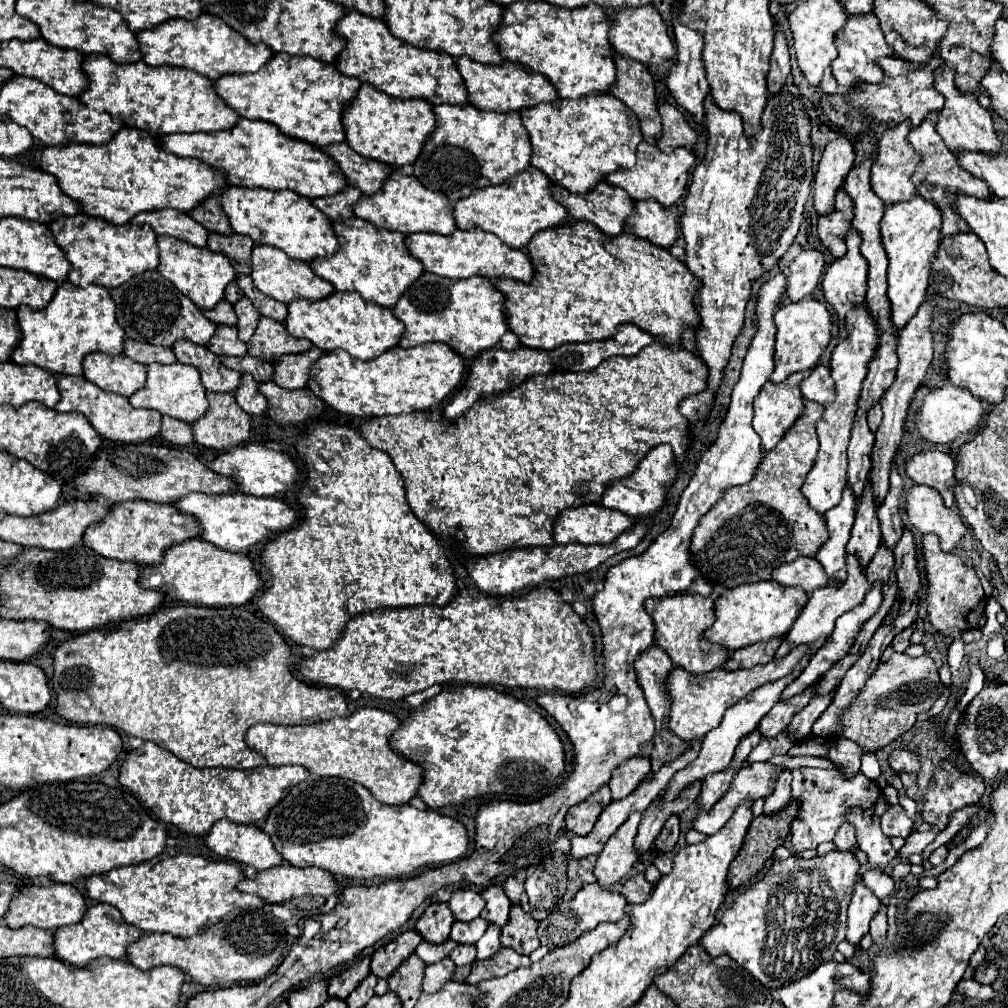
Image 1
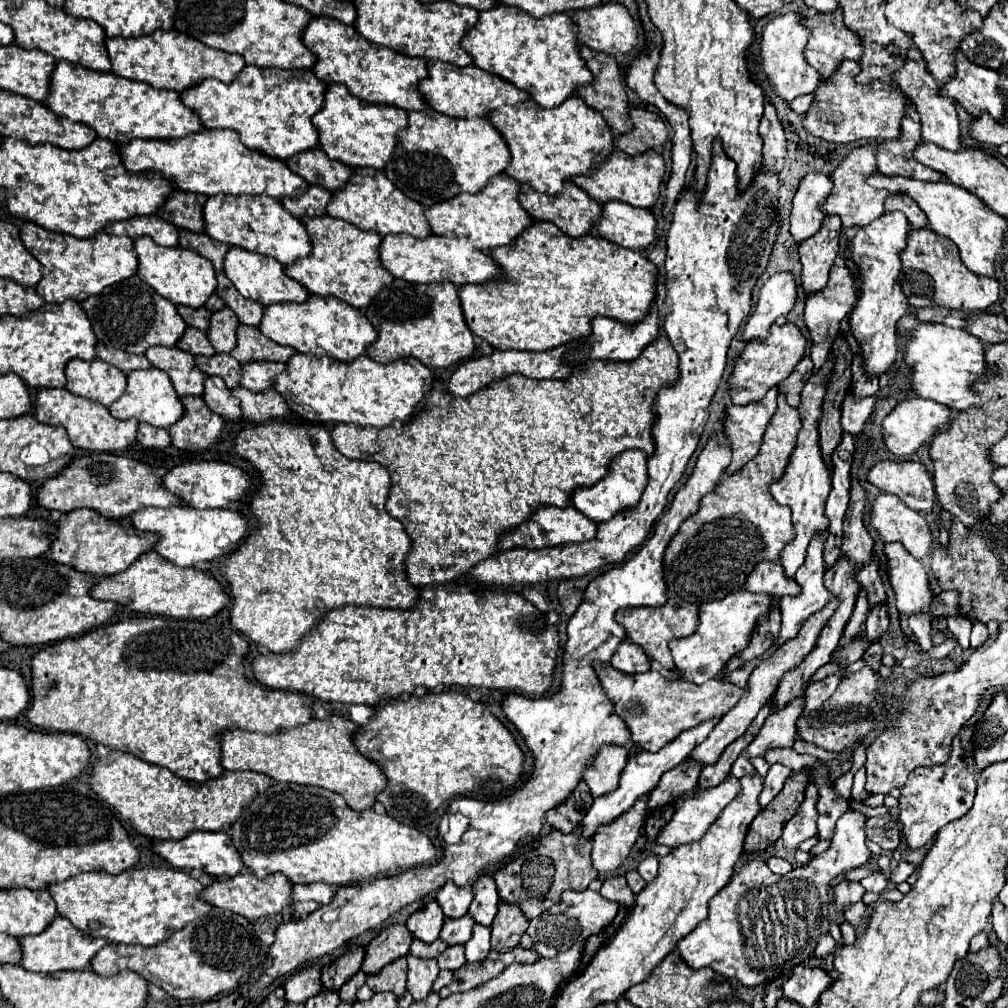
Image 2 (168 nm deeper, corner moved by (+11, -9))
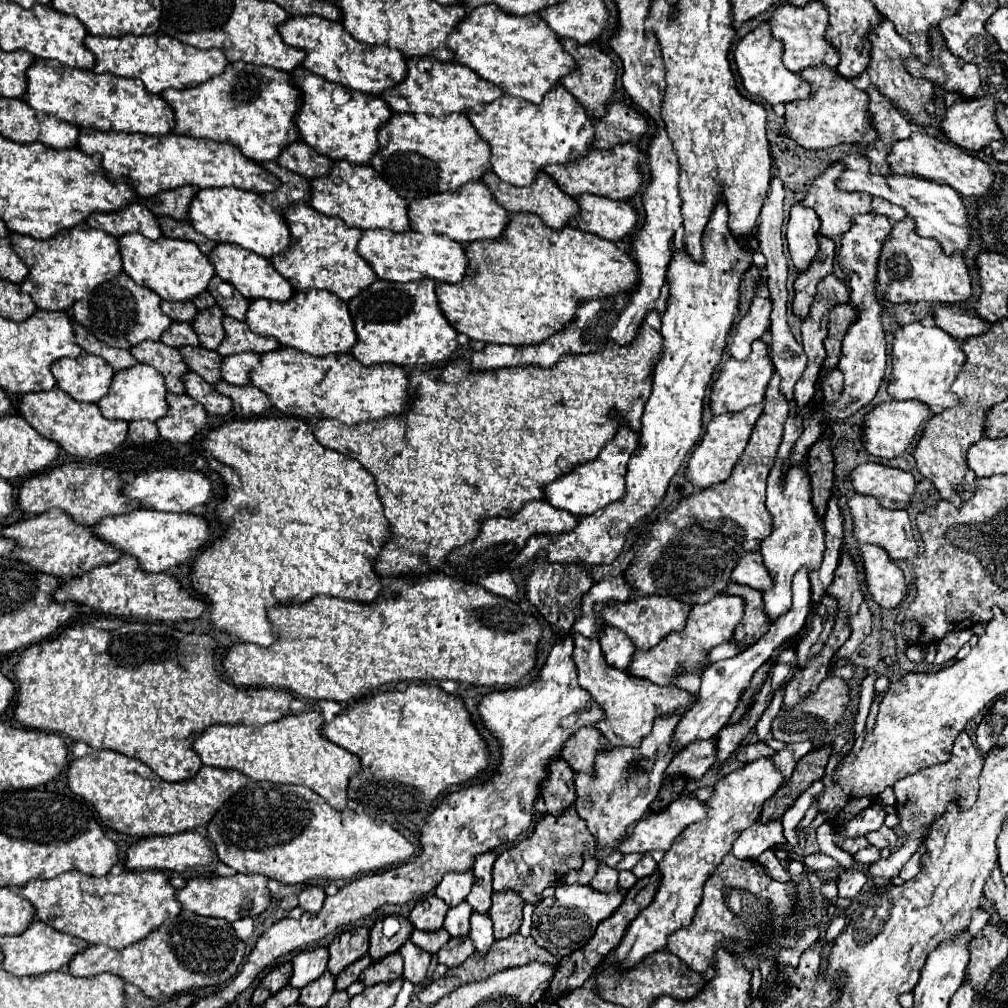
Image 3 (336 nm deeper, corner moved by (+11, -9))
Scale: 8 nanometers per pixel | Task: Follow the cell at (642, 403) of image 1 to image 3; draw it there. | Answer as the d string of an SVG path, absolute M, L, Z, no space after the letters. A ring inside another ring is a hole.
M642 325L638 337L630 343L630 345L614 345L608 343L608 347L604 347L598 353L592 355L566 355L564 359L558 361L556 367L552 369L540 369L540 367L508 367L508 369L498 369L498 371L480 371L480 373L470 373L470 365L468 361L454 361L454 363L446 363L444 365L434 365L434 367L426 367L424 371L410 371L410 389L408 389L408 411L400 413L400 415L390 415L378 421L366 421L366 423L356 423L356 425L344 425L340 421L334 419L322 419L314 425L314 433L316 439L328 447L334 449L342 455L348 455L352 459L358 459L374 477L376 477L376 487L378 487L378 495L380 501L384 505L384 515L392 527L392 537L390 541L384 545L384 549L380 551L380 557L376 559L376 573L382 577L422 577L434 571L440 571L440 567L446 565L446 555L452 549L458 549L460 545L472 543L478 537L478 531L484 523L484 519L488 517L510 517L514 513L518 513L522 509L524 503L532 501L532 499L544 499L544 487L552 481L556 481L558 477L562 477L564 473L570 473L574 469L574 465L582 465L588 461L594 461L598 457L598 453L604 449L604 445L608 445L608 441L612 441L618 433L618 429L622 425L628 425L632 431L638 433L640 429L640 417L642 417L642 409L650 397L650 375L654 365L660 361L662 353L664 353L664 337L652 329L650 325Z

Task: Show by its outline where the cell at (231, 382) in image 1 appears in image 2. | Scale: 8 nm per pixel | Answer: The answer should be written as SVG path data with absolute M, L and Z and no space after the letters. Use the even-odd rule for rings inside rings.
M150 347L146 349L144 357L152 363L152 367L158 367L168 373L180 397L202 395L206 375L196 367L194 357L190 353L184 353L176 347Z

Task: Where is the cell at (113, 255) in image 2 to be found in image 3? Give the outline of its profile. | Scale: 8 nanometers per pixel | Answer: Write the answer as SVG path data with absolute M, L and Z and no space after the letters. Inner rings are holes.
M86 223L76 225L70 231L60 231L50 239L34 239L22 233L12 233L10 241L18 257L30 267L28 279L20 285L22 291L46 311L70 309L78 299L84 299L92 289L122 271L118 237L108 237L102 229L94 229Z

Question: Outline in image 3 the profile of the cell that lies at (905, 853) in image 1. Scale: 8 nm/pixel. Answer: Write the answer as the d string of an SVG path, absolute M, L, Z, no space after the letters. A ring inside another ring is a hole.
M962 731L954 741L954 753L948 763L934 765L934 767L928 767L924 771L918 771L914 775L900 779L894 785L900 829L904 833L924 831L924 835L928 835L932 823L946 813L948 805L956 803L956 805L960 805L960 809L968 809L976 801L978 775L980 775L982 763L984 763L984 757L980 755L980 751L976 751L968 733Z

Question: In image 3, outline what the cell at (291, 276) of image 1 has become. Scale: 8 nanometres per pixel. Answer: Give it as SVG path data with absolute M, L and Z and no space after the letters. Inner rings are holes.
M220 243L216 249L208 255L210 263L216 269L216 275L220 275L224 281L230 281L246 299L274 299L274 301L288 301L278 297L292 297L292 285L272 267L272 263L266 257L260 257L258 253L252 253L248 249L242 249L238 245Z

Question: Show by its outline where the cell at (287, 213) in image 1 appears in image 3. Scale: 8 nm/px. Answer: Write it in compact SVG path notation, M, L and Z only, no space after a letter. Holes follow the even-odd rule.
M236 187L198 191L190 203L188 221L192 221L192 227L198 233L216 243L236 243L266 259L282 253L290 245L290 229L284 221L284 215L272 209L258 193L240 191Z

